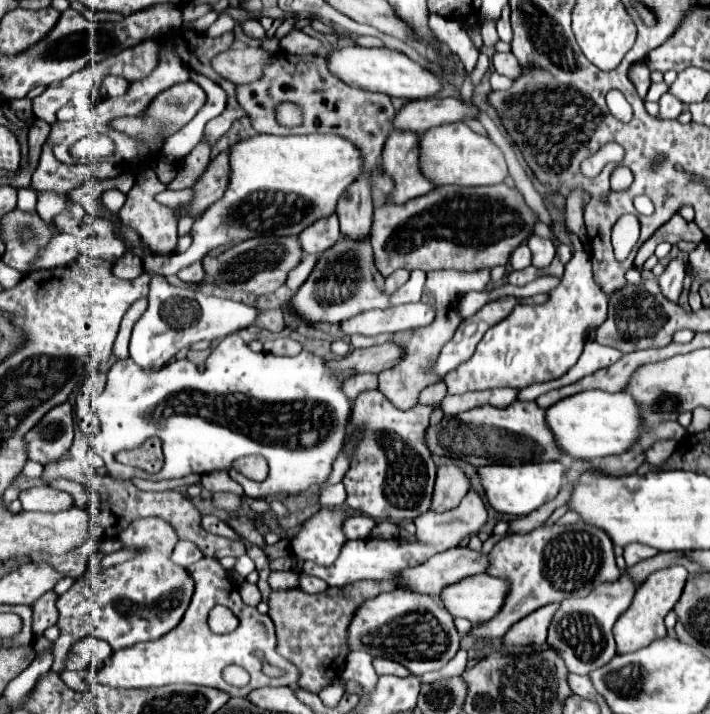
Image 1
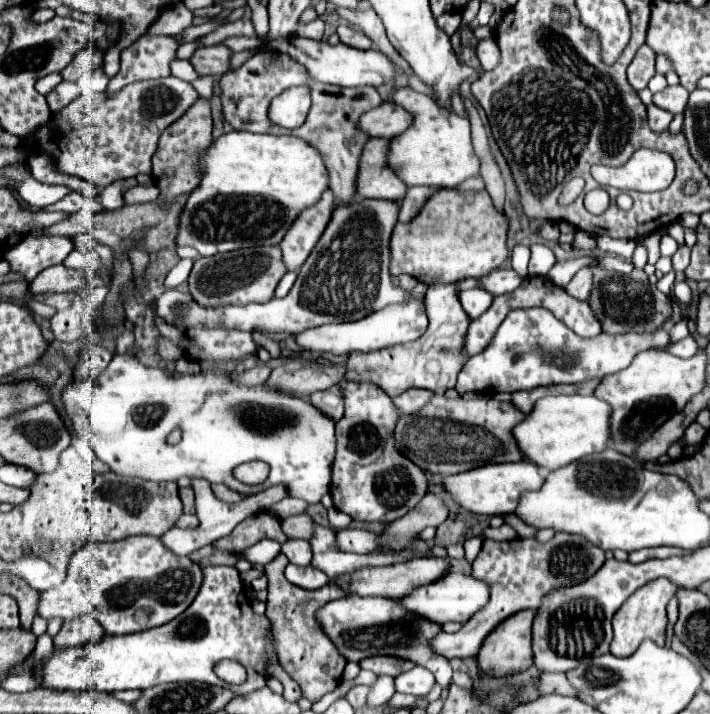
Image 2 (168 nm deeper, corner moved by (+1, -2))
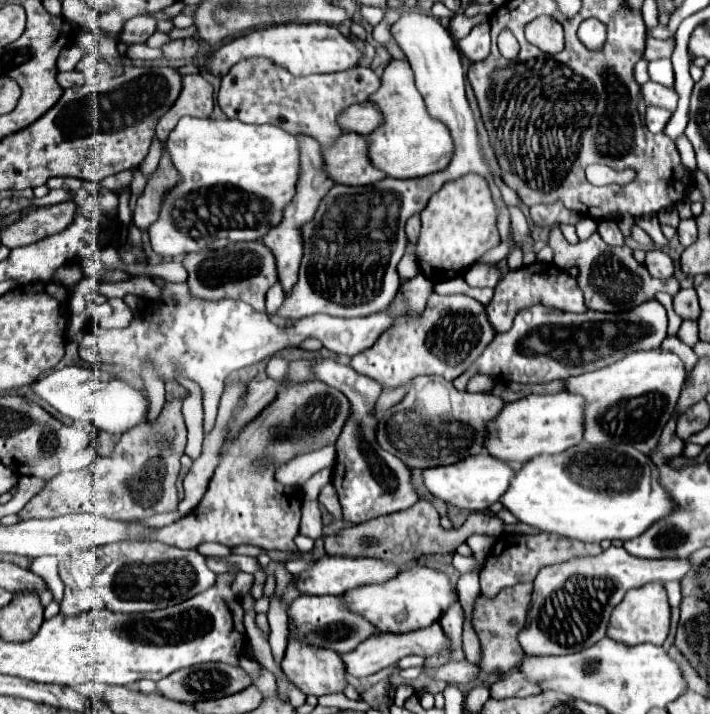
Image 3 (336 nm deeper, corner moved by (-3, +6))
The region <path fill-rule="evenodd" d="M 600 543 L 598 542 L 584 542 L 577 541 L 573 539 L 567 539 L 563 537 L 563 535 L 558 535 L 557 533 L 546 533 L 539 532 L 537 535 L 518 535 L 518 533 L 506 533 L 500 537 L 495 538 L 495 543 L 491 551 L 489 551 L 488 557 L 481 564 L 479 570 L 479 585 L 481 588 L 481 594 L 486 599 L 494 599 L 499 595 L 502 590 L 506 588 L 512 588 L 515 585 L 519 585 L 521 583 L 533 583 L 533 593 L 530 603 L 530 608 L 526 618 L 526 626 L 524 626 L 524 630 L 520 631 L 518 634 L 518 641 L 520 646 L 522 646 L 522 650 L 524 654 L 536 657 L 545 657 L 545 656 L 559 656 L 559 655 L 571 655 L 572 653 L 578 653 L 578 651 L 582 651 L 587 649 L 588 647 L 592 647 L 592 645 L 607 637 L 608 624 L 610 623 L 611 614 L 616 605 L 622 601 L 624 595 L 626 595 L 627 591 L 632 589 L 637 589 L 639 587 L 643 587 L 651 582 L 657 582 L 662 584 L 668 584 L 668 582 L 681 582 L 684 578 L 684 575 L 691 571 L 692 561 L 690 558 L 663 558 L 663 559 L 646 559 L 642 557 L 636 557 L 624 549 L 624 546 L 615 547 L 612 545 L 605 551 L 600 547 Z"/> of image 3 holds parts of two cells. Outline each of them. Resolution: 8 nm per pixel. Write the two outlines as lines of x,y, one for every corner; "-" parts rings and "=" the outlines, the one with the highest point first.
539,532
537,535
506,533
495,538
488,557
479,570
481,594
486,599
494,599
502,590
521,583
533,583
536,576
546,566
568,562
574,558
593,557
602,553
598,542
584,542
567,539
557,533
=
614,545
600,555
546,566
533,582
526,626
518,634
520,646
524,654
536,657
571,655
592,647
607,637
612,611
627,591
651,582
681,582
691,568
690,558
646,559

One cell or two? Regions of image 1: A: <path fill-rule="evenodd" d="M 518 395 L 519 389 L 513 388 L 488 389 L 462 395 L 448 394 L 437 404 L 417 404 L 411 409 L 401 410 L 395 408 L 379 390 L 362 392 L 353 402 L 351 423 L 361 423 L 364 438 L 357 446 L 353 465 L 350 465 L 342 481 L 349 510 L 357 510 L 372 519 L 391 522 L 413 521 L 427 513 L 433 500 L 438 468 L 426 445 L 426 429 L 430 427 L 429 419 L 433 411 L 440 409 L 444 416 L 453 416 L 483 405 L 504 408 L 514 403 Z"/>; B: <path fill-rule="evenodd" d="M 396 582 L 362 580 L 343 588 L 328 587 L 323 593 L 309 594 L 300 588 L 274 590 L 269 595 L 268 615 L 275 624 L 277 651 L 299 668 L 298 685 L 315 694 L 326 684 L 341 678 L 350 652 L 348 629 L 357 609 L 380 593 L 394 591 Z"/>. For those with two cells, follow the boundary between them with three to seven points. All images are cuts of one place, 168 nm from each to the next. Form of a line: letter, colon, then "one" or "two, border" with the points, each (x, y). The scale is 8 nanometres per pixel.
A: one
B: one

